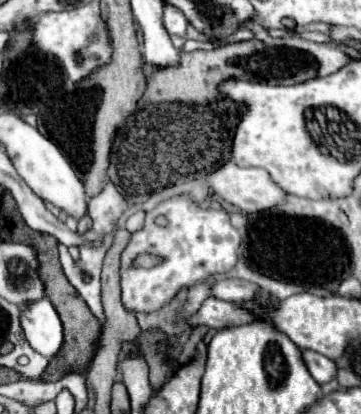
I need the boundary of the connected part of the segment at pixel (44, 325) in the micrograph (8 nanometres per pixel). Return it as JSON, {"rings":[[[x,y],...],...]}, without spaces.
{"rings":[[[37,300],[37,304],[25,304],[21,310],[21,326],[33,350],[53,358],[63,346],[63,324],[53,304]]]}

